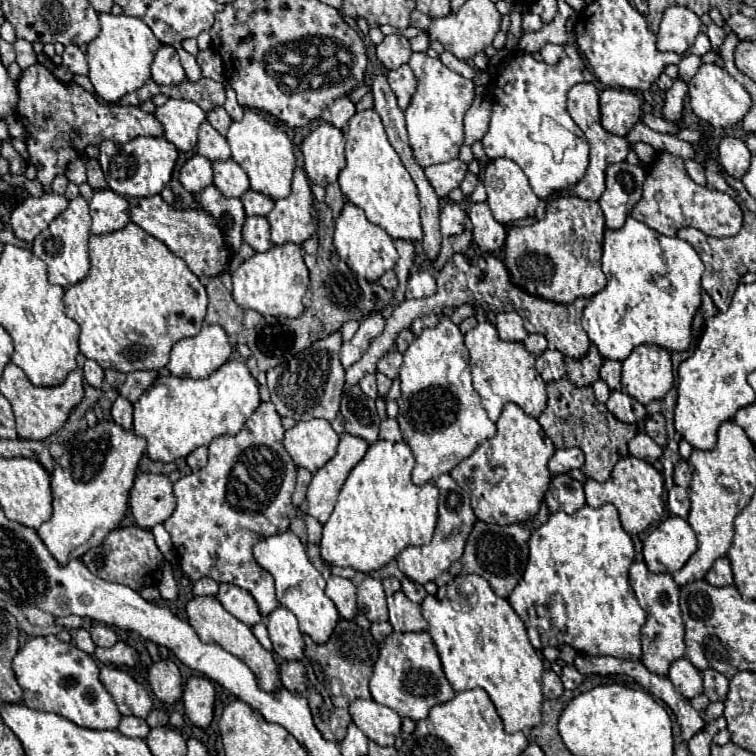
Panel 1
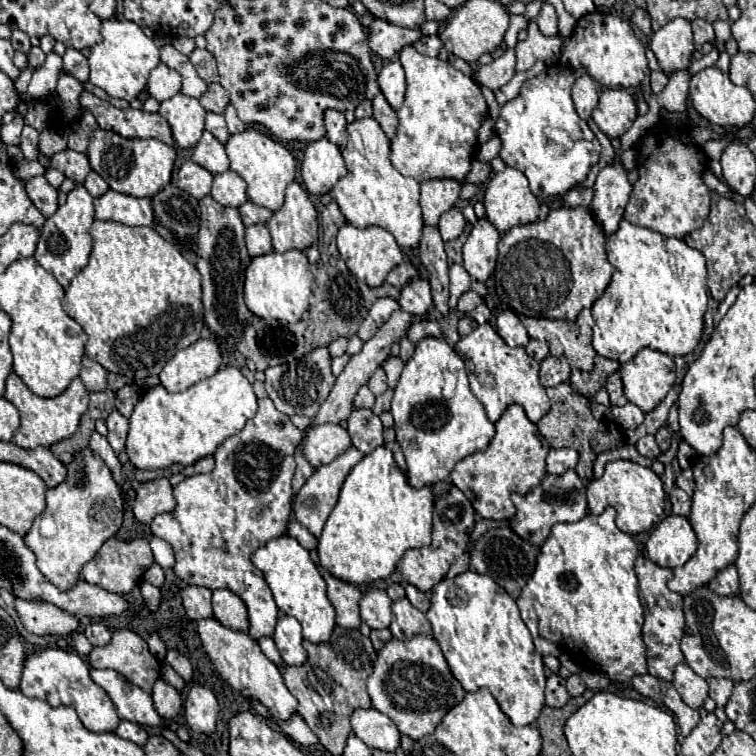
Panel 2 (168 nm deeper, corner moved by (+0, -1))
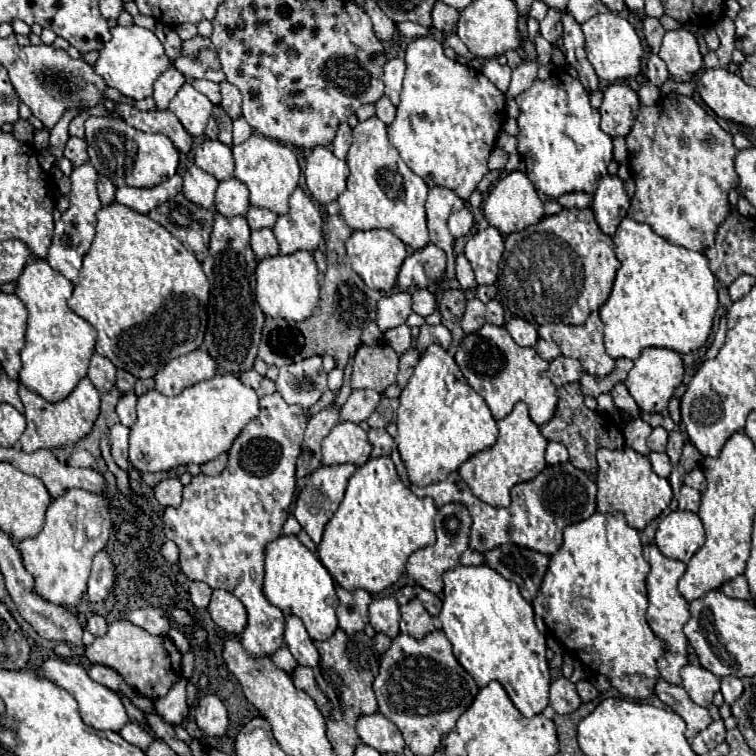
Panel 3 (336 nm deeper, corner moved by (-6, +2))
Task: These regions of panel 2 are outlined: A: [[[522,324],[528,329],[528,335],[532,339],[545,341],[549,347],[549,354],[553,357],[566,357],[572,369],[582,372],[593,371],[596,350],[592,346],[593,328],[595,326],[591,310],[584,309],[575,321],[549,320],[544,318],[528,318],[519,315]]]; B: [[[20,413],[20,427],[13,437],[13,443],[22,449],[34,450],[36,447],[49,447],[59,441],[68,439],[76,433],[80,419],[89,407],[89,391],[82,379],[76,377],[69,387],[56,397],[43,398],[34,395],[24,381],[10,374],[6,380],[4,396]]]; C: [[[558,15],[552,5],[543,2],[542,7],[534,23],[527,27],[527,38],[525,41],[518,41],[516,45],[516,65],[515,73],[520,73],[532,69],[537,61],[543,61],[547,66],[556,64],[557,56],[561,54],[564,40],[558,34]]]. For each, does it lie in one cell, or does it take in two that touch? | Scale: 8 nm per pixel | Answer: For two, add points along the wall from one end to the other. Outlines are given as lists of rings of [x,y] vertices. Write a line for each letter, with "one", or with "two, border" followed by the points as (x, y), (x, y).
A: one
B: one
C: two, border (533, 23), (543, 34), (558, 36)

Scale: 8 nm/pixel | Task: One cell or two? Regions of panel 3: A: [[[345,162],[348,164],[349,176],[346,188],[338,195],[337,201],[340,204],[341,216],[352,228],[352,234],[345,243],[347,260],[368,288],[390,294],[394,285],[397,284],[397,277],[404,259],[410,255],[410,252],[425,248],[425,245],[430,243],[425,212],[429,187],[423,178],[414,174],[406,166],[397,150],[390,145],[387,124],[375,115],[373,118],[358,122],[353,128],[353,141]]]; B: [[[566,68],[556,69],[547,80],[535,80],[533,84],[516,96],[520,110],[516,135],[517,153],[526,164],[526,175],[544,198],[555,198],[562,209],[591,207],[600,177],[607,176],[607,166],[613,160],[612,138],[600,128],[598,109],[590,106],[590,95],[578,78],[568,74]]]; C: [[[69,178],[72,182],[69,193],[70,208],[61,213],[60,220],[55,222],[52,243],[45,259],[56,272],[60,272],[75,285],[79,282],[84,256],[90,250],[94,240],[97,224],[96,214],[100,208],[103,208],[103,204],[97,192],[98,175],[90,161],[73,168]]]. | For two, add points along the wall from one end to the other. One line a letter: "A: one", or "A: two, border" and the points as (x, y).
A: two, border (352, 231), (384, 227), (389, 229), (410, 251)
B: two, border (593, 193), (578, 190), (567, 191), (562, 193), (557, 199)
C: one

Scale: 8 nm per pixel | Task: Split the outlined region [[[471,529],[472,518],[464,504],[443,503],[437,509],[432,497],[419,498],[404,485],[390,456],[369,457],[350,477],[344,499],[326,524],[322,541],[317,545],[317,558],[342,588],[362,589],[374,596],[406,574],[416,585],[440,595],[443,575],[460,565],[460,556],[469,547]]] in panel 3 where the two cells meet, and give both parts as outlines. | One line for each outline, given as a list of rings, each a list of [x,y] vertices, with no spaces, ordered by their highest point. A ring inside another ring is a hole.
[[[390,456],[369,457],[365,464],[357,466],[350,477],[344,499],[326,524],[322,541],[317,545],[317,558],[337,585],[346,589],[366,590],[374,596],[394,585],[403,576],[408,557],[414,551],[435,544],[436,513],[432,497],[419,498],[410,487],[404,485]]]
[[[459,502],[440,504],[435,517],[437,540],[432,546],[420,548],[408,557],[405,573],[416,585],[440,595],[443,591],[443,575],[460,565],[460,556],[469,547],[472,518],[468,508]]]

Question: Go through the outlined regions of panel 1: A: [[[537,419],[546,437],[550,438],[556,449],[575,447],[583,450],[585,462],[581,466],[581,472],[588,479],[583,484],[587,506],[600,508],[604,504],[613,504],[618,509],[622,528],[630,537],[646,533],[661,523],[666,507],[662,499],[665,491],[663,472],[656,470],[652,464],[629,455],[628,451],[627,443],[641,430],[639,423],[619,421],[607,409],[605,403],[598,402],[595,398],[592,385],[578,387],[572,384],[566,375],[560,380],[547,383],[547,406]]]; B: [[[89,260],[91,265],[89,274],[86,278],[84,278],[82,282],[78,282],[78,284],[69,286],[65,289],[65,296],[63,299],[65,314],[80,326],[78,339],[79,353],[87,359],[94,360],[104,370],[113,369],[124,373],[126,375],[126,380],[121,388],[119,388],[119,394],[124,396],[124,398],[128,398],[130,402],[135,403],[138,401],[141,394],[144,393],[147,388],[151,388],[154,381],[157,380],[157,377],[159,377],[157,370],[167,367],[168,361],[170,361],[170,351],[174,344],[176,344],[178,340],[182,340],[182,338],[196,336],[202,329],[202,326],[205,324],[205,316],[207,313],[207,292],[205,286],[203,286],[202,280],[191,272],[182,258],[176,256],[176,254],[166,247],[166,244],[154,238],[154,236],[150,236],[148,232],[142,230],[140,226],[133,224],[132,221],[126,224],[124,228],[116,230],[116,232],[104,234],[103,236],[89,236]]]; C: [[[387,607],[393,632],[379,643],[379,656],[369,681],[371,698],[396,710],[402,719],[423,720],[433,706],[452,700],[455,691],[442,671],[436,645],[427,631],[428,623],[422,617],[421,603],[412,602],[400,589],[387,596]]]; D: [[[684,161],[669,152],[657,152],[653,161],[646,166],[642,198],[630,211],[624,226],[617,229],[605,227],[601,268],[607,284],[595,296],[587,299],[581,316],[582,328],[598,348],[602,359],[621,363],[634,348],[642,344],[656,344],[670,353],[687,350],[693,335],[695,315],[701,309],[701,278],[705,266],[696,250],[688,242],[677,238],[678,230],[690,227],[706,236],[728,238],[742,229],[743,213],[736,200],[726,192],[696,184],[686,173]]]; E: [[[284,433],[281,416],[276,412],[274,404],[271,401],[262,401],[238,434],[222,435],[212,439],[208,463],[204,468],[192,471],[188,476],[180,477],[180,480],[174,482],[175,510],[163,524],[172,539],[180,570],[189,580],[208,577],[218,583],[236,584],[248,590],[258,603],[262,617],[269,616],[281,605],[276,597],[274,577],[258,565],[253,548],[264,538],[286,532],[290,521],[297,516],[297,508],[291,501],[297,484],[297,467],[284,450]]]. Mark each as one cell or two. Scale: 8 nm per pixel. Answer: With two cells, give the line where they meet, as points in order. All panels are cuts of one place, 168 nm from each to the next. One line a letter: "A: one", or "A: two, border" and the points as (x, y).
A: two, border (628, 455), (622, 457), (613, 466), (610, 476), (604, 481), (588, 479)
B: two, border (156, 371), (154, 369), (138, 369), (126, 375)
C: two, border (393, 631), (410, 631), (426, 631)
D: two, border (629, 215), (643, 221), (660, 234), (676, 237)
E: one

